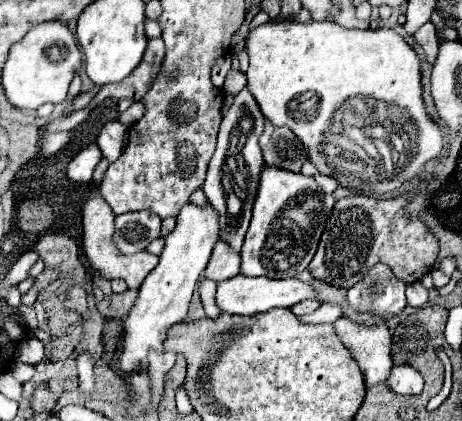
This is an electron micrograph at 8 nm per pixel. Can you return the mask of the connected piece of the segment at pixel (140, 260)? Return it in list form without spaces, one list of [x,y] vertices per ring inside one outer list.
[[[98,186],[92,188],[84,208],[82,208],[82,228],[84,228],[84,238],[82,238],[82,248],[86,252],[86,258],[90,262],[90,266],[104,278],[104,280],[114,280],[114,278],[122,278],[130,288],[138,288],[142,284],[142,280],[152,272],[152,268],[158,264],[158,256],[150,254],[150,252],[138,252],[132,256],[122,254],[116,246],[114,246],[114,219],[115,215],[112,208],[102,200]]]

